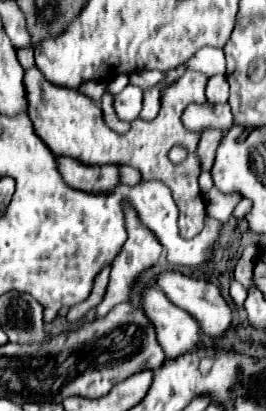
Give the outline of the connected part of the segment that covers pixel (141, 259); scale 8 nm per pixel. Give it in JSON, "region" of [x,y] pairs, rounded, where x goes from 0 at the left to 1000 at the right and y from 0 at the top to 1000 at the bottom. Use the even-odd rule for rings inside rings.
{"region":[[[470,506],[470,530],[477,530],[470,540],[477,540],[477,569],[485,569],[485,579],[477,579],[462,608],[447,613],[447,623],[440,623],[432,637],[425,637],[410,701],[402,701],[402,715],[395,715],[387,735],[380,735],[380,740],[365,745],[365,754],[357,754],[357,774],[380,774],[380,769],[395,769],[417,749],[432,749],[440,740],[477,735],[485,720],[492,720],[492,710],[500,710],[500,696],[508,696],[523,667],[538,667],[538,662],[560,657],[568,647],[583,647],[583,642],[598,637],[605,613],[613,613],[605,594],[583,584],[583,574],[575,574],[545,550],[523,545],[523,530],[515,530],[515,521],[508,521],[492,506]]]}

